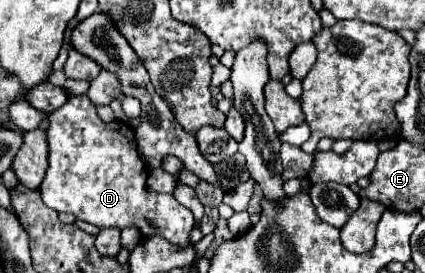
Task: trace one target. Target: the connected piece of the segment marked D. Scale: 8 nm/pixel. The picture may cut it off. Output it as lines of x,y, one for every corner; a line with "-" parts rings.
72,95
58,111
48,115
48,171
40,185
42,201
56,211
72,213
76,219
92,223
96,227
136,227
144,237
162,237
174,245
190,245
190,231
194,225
192,213
182,207
170,193
156,193
146,187
146,163
142,163
136,143
134,129
130,123
104,123
96,115
96,105
88,95

